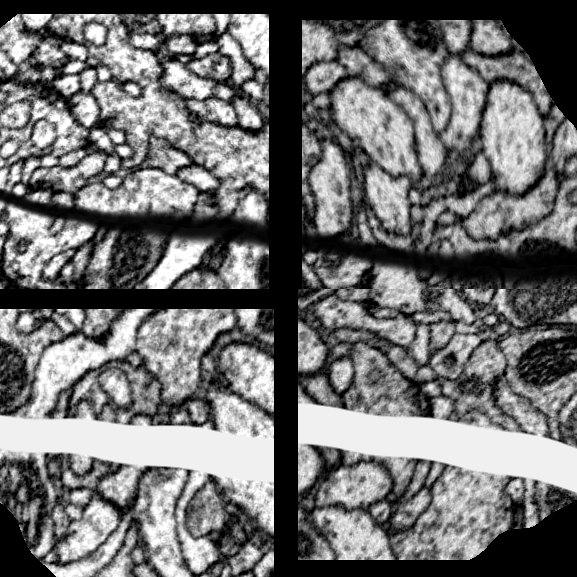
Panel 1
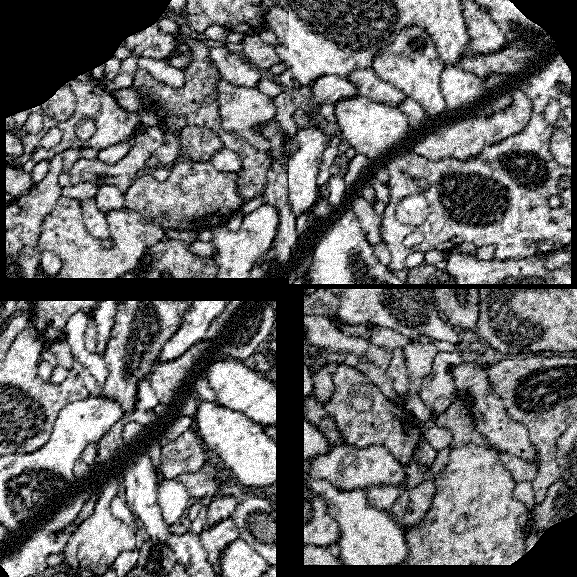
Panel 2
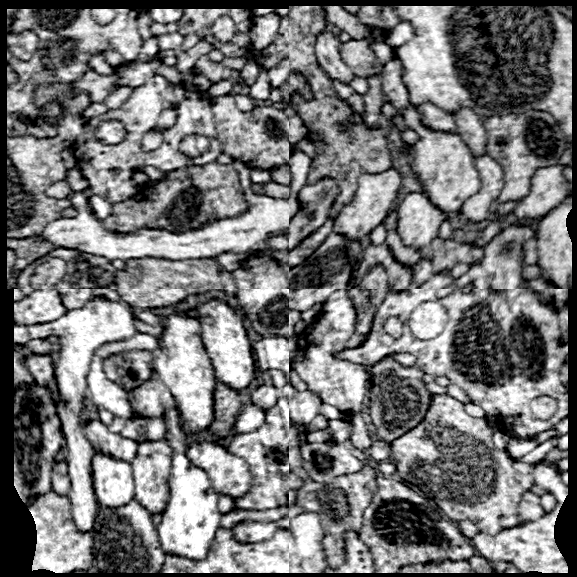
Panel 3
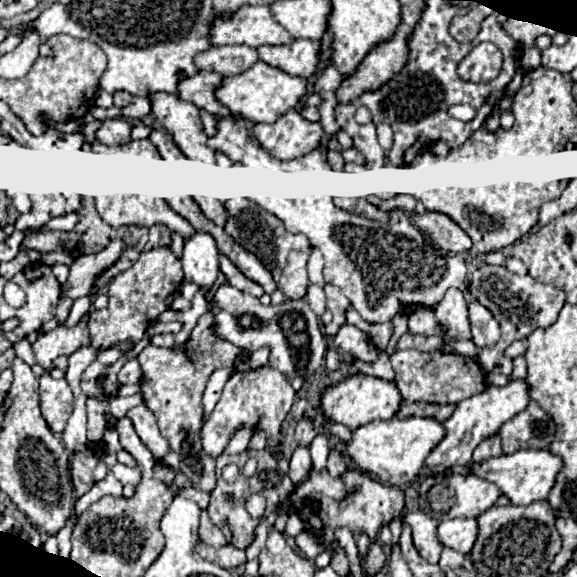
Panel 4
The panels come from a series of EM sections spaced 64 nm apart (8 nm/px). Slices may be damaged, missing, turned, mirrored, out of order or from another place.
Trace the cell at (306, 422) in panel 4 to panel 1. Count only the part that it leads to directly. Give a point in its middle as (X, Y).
(200, 412)

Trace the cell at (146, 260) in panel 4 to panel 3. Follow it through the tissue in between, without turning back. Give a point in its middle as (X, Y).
(266, 137)

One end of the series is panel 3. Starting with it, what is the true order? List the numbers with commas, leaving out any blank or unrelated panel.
3, 1, 2, 4

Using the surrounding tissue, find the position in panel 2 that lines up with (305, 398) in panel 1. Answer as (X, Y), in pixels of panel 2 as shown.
(263, 439)

